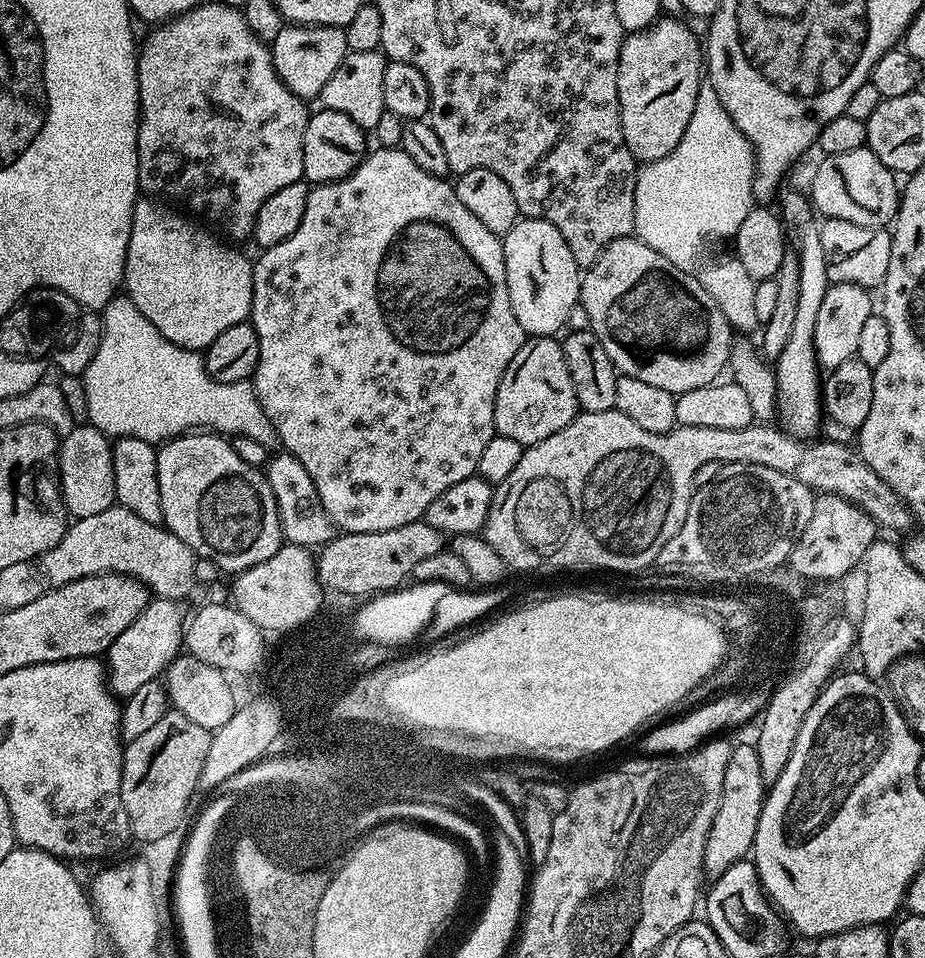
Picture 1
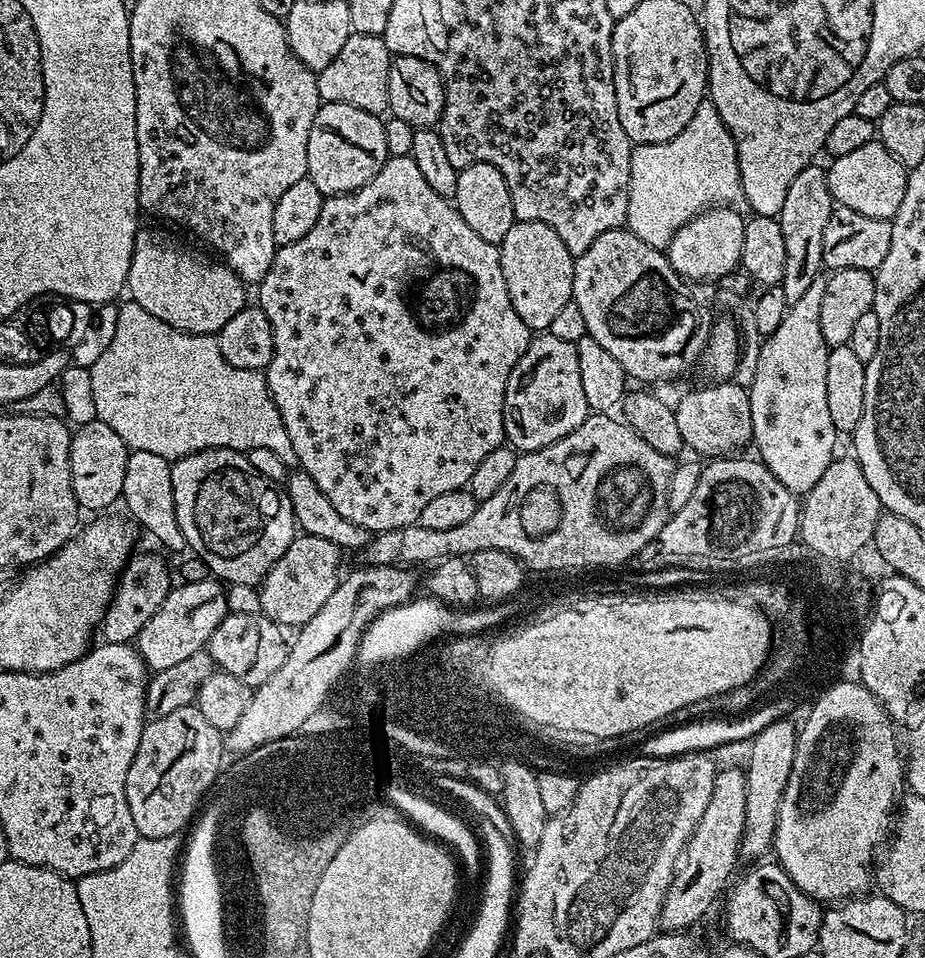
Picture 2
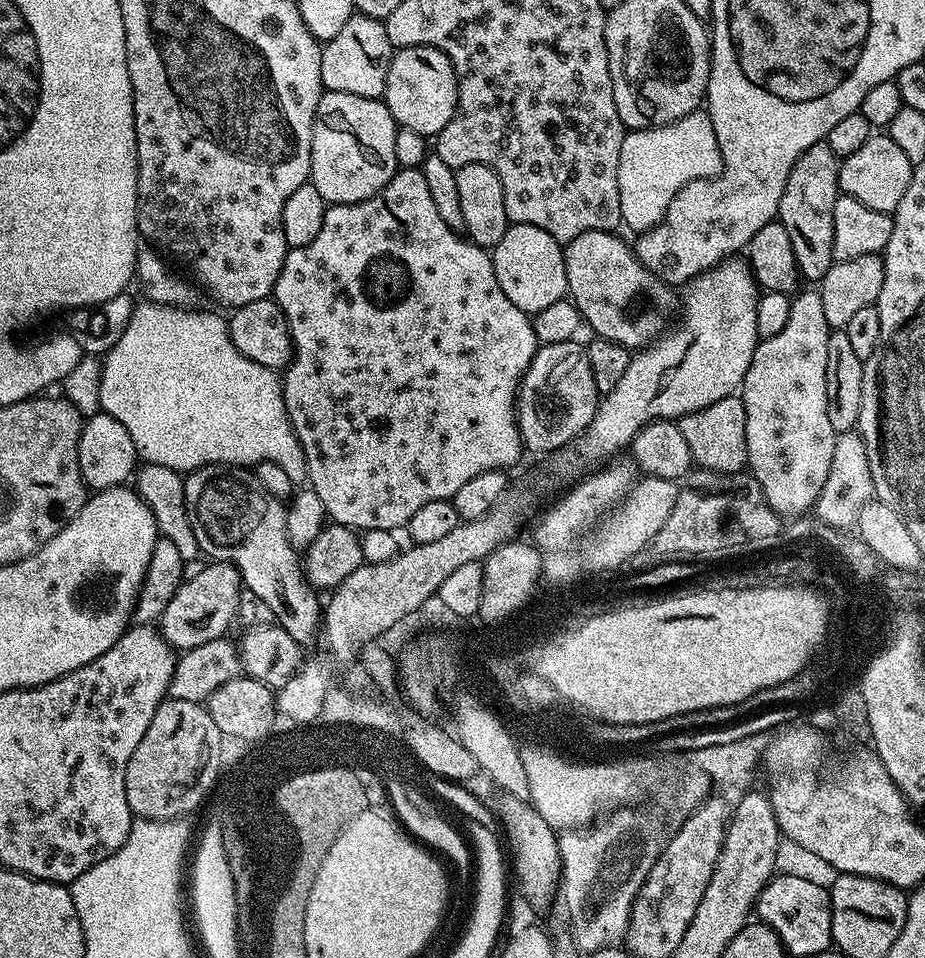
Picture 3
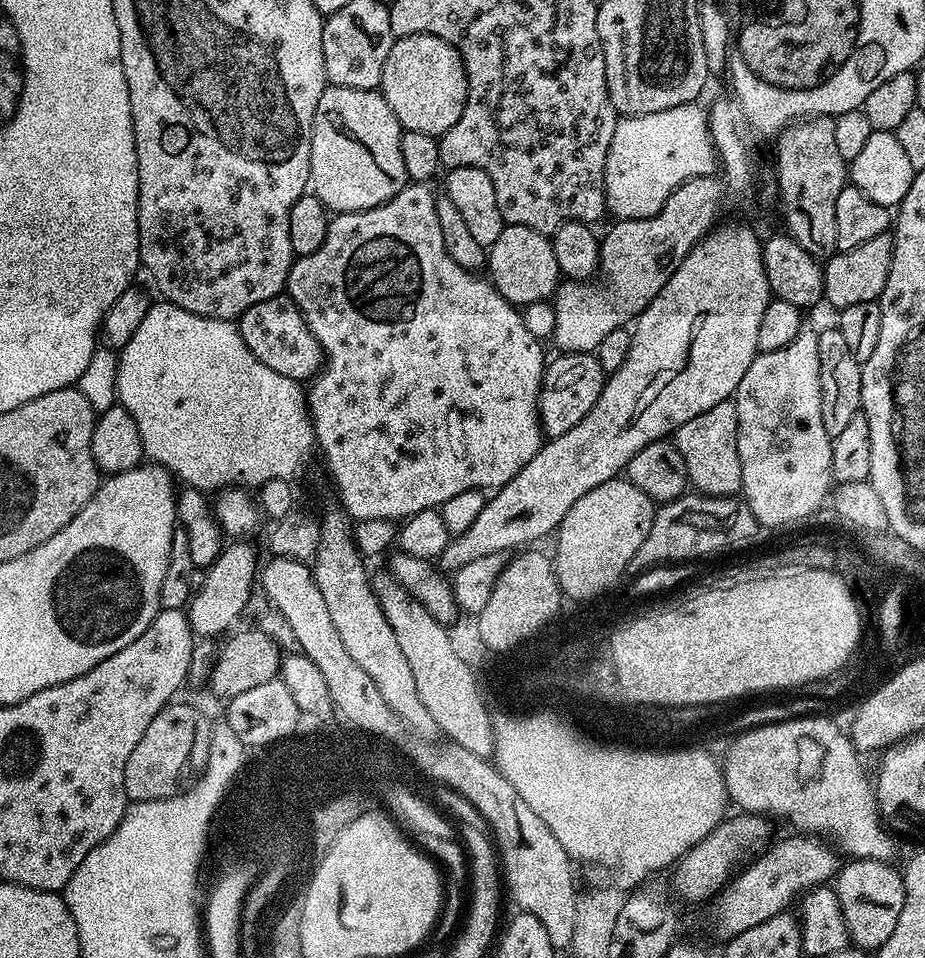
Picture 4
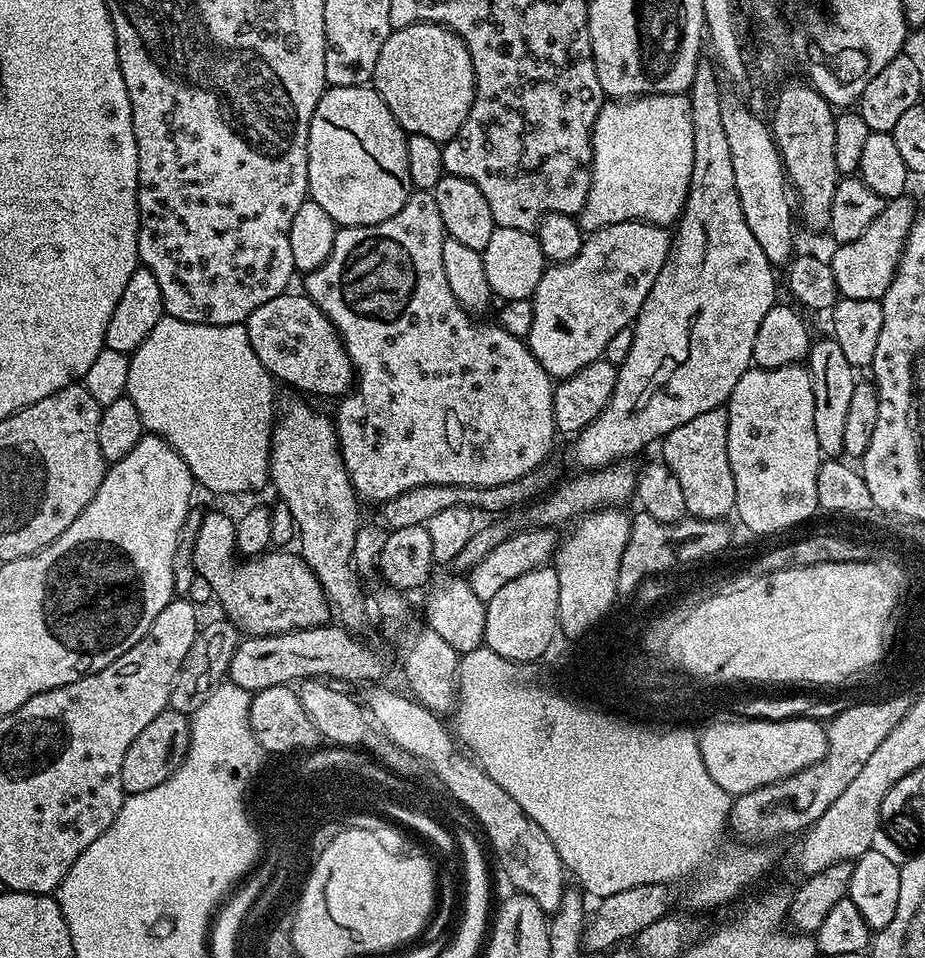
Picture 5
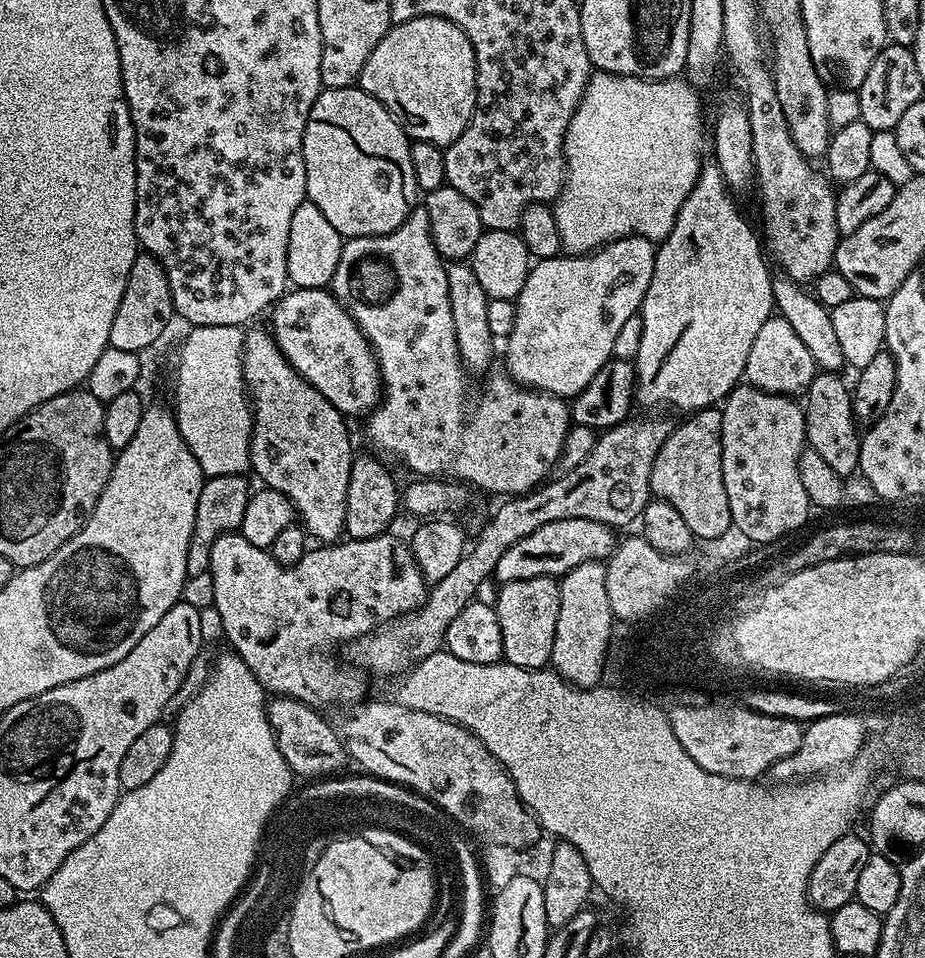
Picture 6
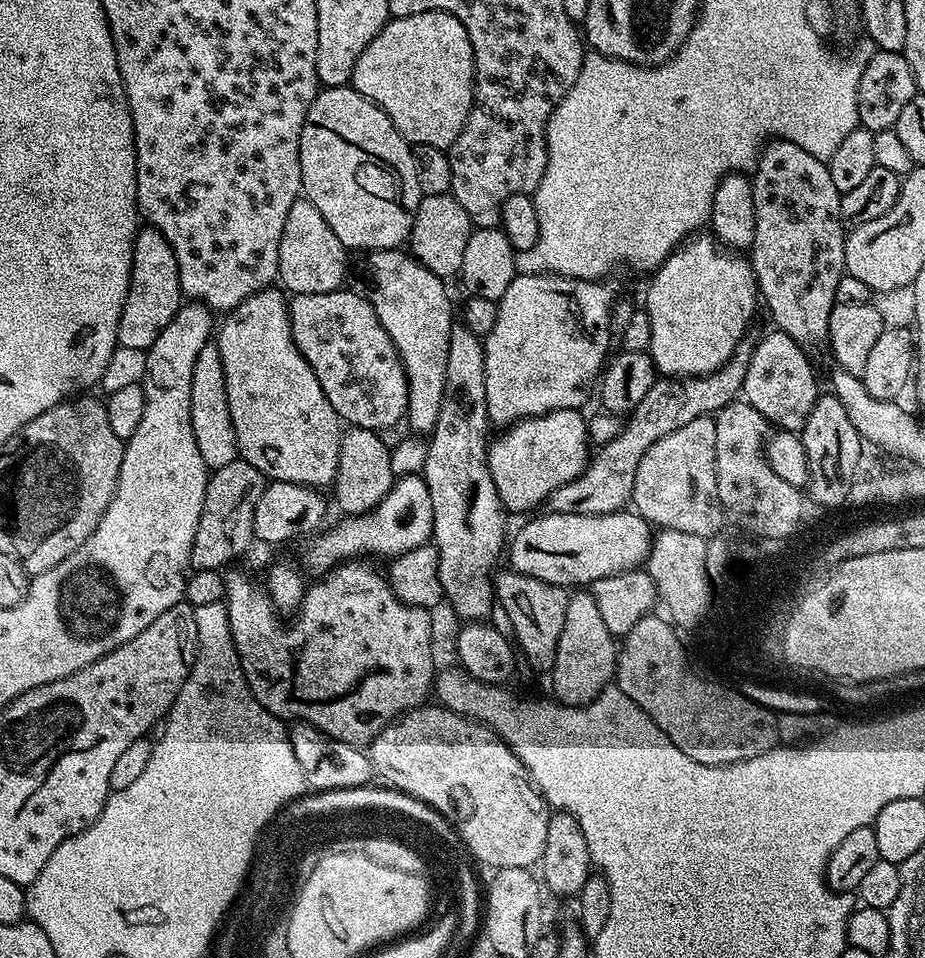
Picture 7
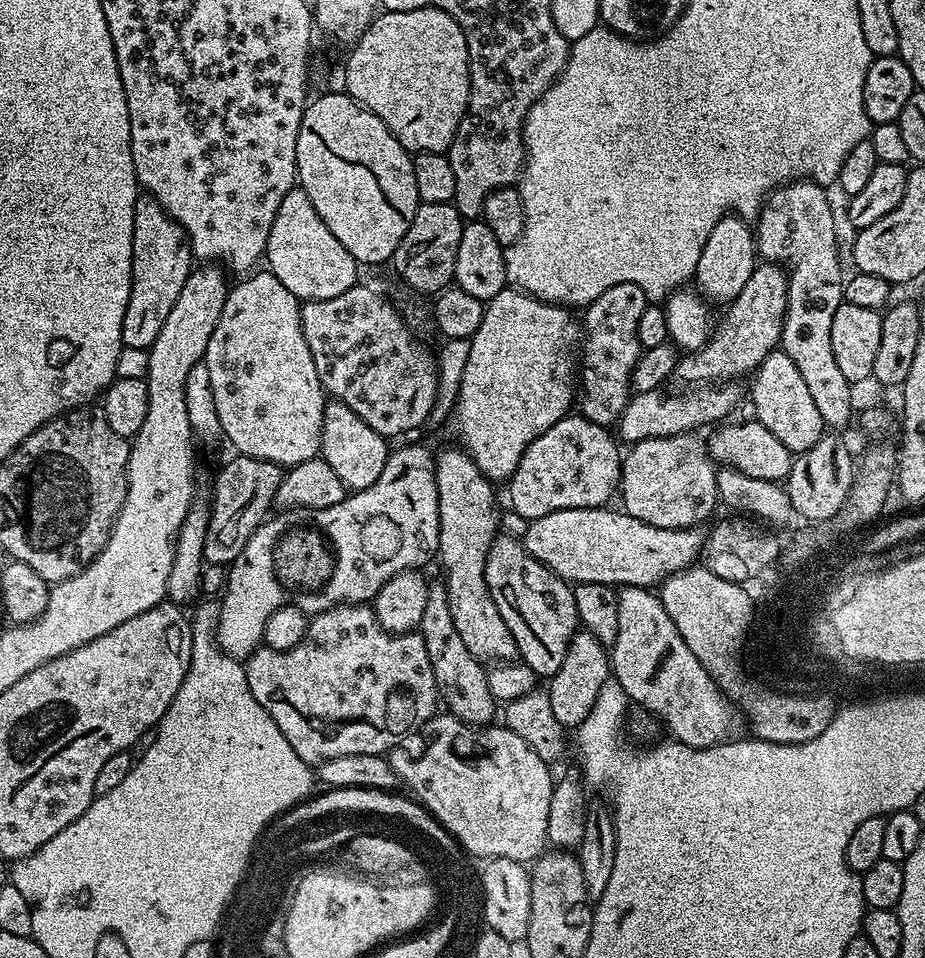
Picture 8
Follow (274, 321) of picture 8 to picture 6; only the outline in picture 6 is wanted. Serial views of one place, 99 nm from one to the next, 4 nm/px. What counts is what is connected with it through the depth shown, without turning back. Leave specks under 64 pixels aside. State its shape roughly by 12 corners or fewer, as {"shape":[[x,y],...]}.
{"shape":[[267,327],[244,334],[250,468],[345,535],[349,421]]}

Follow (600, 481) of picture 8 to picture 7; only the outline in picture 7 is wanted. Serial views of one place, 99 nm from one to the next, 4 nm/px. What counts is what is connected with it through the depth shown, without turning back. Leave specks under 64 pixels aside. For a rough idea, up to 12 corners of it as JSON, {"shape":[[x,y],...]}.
{"shape":[[583,411],[507,425],[488,446],[509,513],[543,505],[590,459]]}

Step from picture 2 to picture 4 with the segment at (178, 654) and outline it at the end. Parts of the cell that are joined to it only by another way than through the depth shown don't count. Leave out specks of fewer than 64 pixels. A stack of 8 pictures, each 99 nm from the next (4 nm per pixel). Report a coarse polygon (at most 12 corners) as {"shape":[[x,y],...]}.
{"shape":[[225,543],[186,611],[197,637],[243,615],[258,580],[256,548]]}

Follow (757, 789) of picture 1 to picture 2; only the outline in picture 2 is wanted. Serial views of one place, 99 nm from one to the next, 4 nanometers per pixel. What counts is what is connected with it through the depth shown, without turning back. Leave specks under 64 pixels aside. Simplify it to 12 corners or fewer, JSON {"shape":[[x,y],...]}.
{"shape":[[721,767],[659,927],[692,930],[725,895],[745,826],[744,768]]}

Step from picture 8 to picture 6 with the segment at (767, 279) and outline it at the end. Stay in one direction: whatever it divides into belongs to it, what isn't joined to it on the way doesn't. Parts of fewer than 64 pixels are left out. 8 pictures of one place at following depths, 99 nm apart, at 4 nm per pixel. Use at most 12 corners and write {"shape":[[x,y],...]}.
{"shape":[[673,421],[601,431],[574,470],[505,499],[422,607],[347,641],[347,663],[399,675],[514,542],[547,522],[628,526]]}

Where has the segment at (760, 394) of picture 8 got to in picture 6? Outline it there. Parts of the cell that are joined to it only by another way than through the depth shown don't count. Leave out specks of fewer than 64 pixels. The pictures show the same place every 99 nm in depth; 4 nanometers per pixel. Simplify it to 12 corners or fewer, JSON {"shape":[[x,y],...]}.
{"shape":[[769,316],[743,379],[799,397],[818,369],[790,322]]}

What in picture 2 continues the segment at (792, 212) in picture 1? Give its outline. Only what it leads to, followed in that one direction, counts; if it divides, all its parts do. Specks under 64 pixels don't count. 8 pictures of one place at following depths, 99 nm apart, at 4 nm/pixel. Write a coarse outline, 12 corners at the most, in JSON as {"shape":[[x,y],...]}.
{"shape":[[810,282],[747,385],[755,455],[797,494],[837,455]]}

